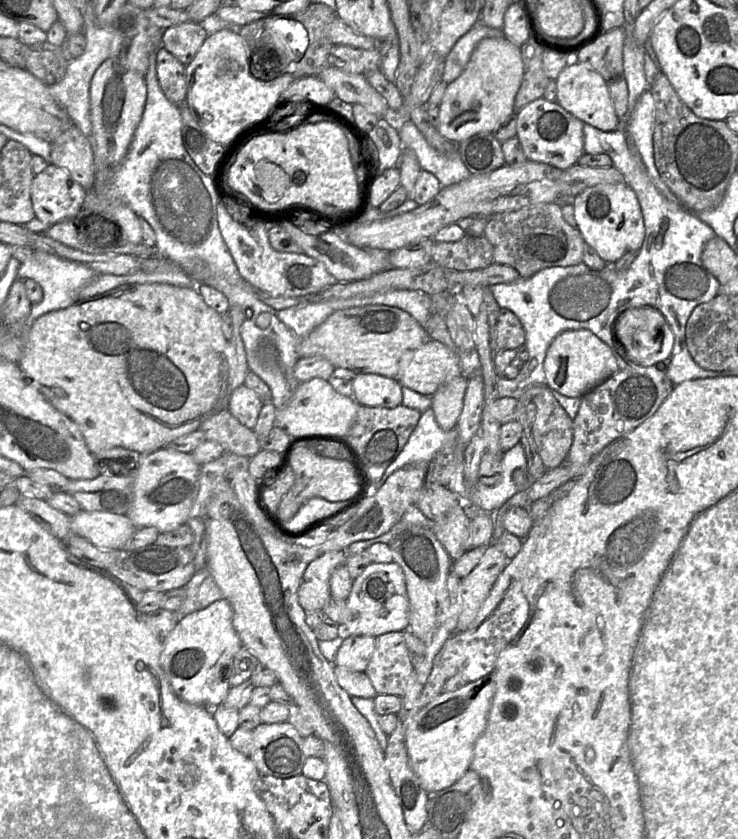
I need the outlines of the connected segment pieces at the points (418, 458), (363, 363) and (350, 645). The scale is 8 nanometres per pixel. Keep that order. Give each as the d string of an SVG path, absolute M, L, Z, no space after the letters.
M430 407L422 413L407 443L372 489L382 486L398 469L409 465L428 464L445 442L446 432L438 425L433 409Z
M365 305L365 306L356 306L345 308L341 310L337 310L329 315L319 326L313 329L300 343L298 348L298 354L300 358L302 357L309 357L309 356L320 356L328 361L330 361L335 368L346 368L350 369L357 374L361 373L373 373L379 374L385 377L397 379L399 366L402 358L409 352L414 349L419 348L429 339L426 330L424 327L416 321L409 313L406 311L399 309L397 307L391 307L387 305Z
M352 635L344 639L338 649L334 665L356 672L366 672L375 649L376 638L367 635Z

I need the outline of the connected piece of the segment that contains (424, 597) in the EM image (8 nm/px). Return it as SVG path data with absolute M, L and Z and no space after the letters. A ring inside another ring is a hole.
M409 526L388 545L392 550L393 562L397 563L404 573L409 601L409 628L423 643L429 643L442 604L450 595L447 581L453 560L431 527Z

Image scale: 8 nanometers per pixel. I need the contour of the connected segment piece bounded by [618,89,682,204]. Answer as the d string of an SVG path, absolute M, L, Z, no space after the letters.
M646 90L638 99L629 114L629 96L625 118L618 129L624 129L628 141L640 154L647 173L658 191L669 201L682 204L661 179L654 162L653 131L655 121L655 103L651 90Z

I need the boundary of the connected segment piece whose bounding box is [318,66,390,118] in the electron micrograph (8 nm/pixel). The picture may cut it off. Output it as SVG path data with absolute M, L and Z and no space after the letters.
M326 66L318 77L344 102L360 104L379 118L384 118L390 110L385 98L369 84L365 75Z

